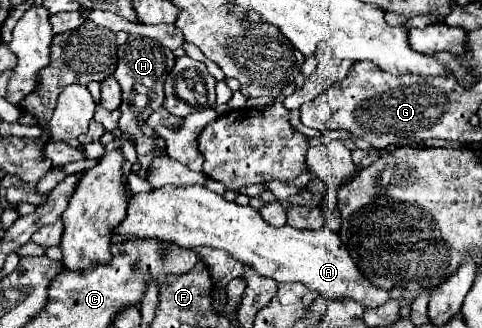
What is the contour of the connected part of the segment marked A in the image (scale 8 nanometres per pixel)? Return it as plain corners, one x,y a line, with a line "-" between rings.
205,186
159,188
149,194
135,194
129,200
127,218
115,232
137,238
157,238
173,242
179,248
221,248
227,250
233,258
257,270
259,276
273,278
275,282
299,282
327,300
351,298
365,308
377,308
391,298
387,290
371,284
359,272
339,234
331,232
325,226
319,230
269,226
251,206
227,202
223,196
207,190

